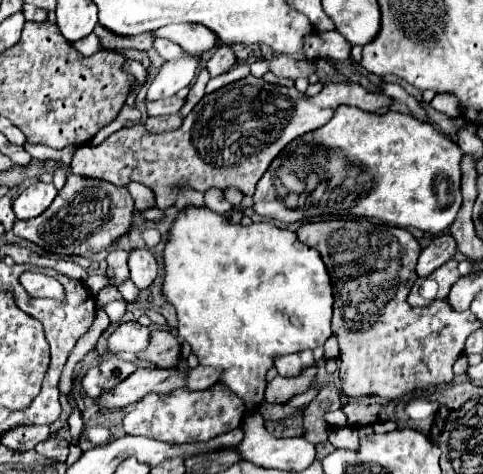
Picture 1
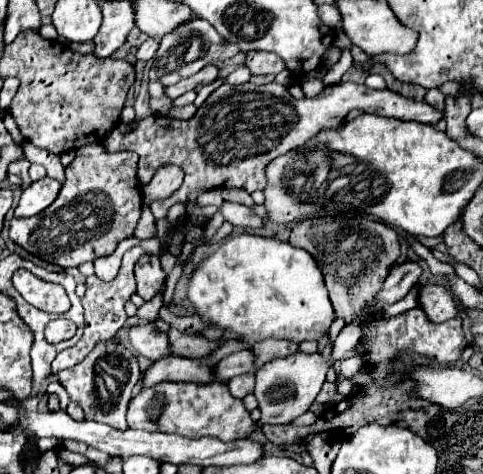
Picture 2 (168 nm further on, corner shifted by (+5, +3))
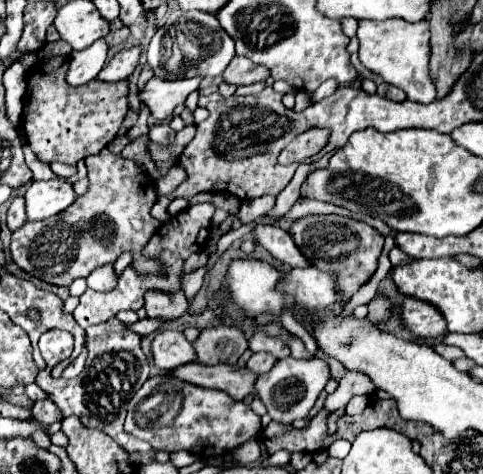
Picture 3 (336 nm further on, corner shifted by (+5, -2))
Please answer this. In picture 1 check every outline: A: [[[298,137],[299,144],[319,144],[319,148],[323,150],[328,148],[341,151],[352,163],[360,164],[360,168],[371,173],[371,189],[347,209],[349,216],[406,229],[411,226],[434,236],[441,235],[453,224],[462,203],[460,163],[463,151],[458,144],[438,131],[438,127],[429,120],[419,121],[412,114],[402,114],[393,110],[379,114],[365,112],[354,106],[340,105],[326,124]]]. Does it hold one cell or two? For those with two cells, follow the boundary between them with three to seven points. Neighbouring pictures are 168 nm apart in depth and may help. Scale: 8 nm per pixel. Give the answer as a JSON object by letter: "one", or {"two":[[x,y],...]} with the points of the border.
{"A":"one"}

